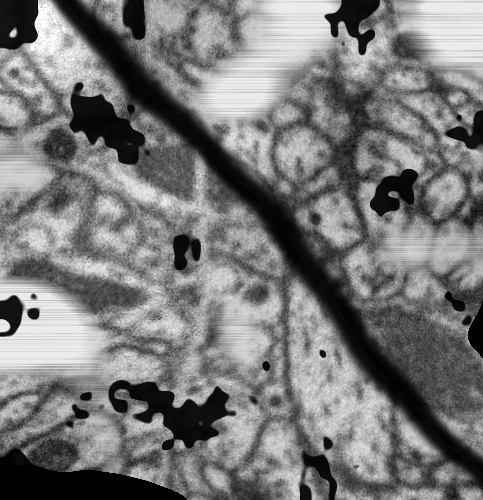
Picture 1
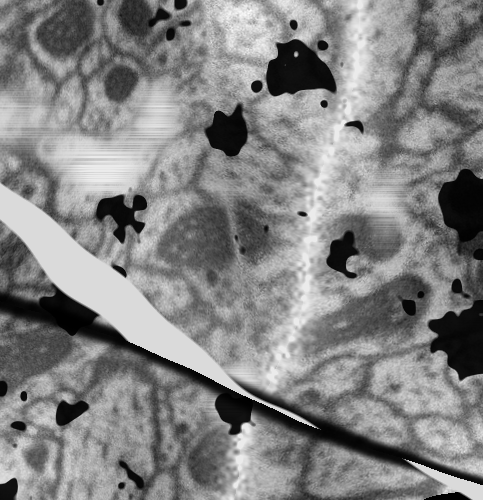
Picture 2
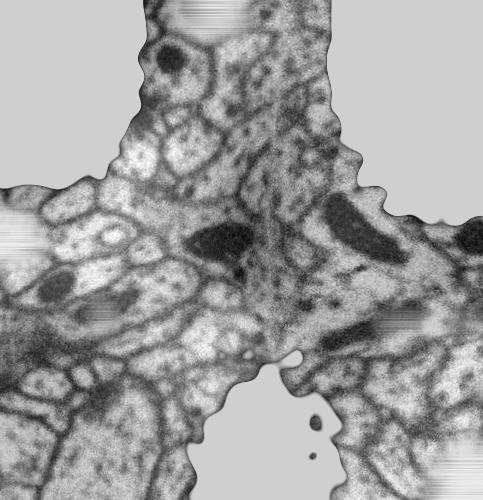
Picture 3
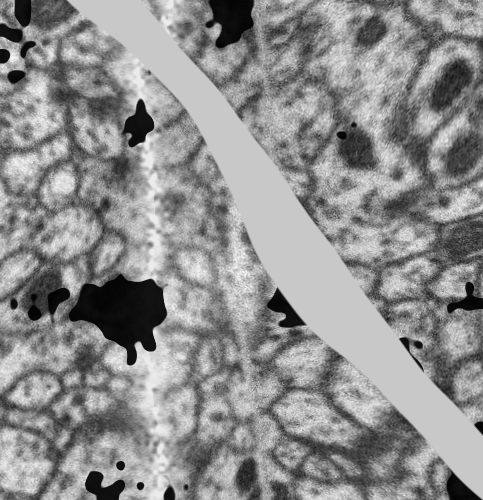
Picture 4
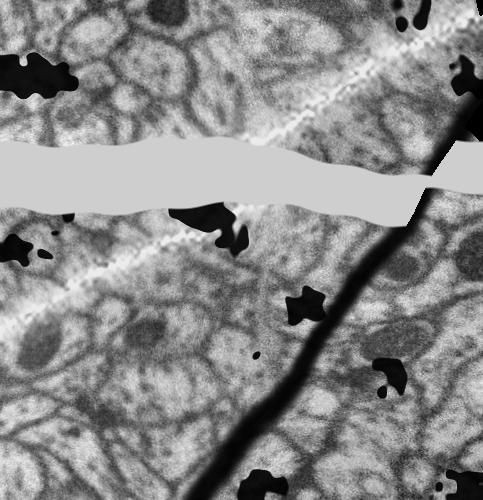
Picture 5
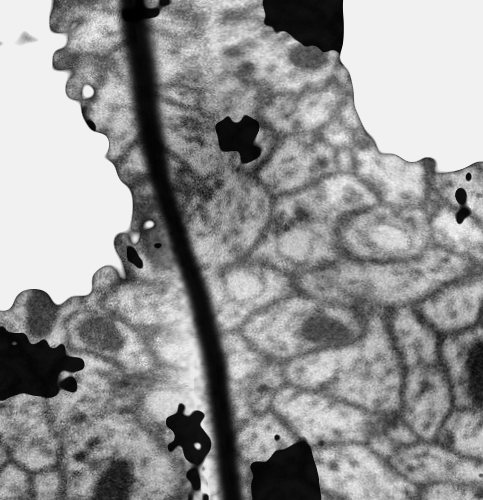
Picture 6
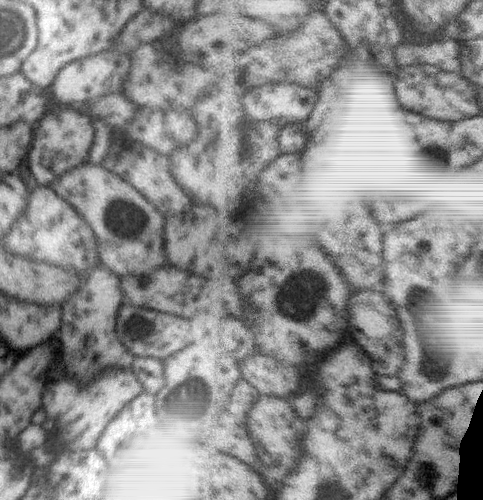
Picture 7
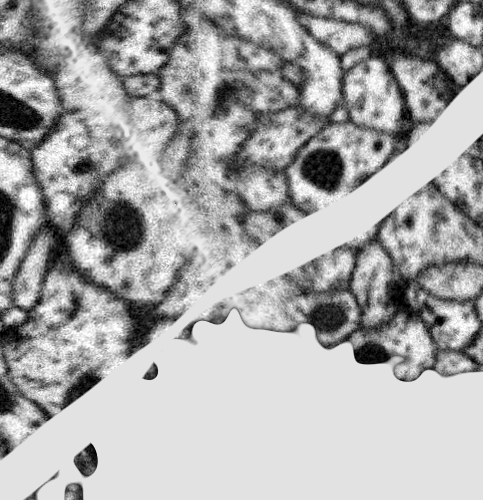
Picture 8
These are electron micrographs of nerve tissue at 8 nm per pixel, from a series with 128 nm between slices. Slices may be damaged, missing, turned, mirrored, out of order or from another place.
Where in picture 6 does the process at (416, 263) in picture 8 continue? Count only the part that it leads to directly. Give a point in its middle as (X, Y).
(393, 234)

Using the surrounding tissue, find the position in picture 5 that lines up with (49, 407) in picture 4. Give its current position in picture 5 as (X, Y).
(41, 429)

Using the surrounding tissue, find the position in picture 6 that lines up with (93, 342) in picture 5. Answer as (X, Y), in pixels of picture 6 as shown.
(410, 344)

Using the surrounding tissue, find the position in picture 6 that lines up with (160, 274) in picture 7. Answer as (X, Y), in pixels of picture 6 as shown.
(283, 264)

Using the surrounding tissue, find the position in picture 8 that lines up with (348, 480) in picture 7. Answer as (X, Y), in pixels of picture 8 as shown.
(62, 400)

